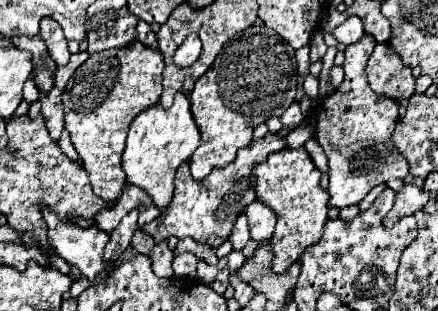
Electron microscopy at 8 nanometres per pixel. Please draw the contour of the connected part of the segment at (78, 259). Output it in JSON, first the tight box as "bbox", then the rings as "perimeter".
{"bbox":[41,207,113,281],"perimeter":[[[49,207],[41,209],[47,223],[47,239],[53,251],[75,265],[89,281],[93,281],[101,271],[113,271],[113,265],[103,263],[103,247],[110,235],[99,231],[95,225],[83,229],[79,225],[63,223]]]}

